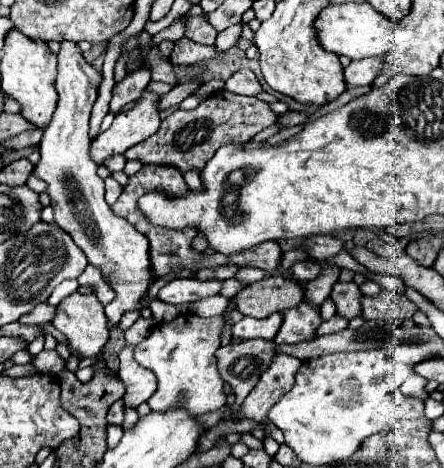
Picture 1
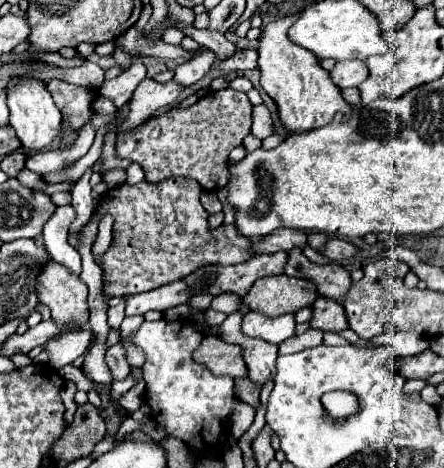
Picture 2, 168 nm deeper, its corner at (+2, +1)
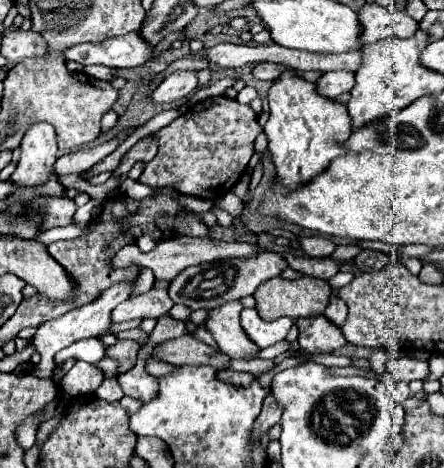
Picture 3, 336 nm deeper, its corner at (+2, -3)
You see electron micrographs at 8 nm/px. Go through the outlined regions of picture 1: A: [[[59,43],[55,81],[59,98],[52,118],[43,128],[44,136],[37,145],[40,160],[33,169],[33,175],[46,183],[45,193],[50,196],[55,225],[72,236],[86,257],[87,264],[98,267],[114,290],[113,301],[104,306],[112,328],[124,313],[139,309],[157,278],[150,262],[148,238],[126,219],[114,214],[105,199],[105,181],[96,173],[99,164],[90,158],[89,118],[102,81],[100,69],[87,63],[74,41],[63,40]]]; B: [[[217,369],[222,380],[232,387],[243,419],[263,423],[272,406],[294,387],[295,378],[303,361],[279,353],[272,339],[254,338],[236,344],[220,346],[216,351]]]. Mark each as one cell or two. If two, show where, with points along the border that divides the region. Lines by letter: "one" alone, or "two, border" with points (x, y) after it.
A: one
B: two, border (277, 351), (273, 361), (240, 404)

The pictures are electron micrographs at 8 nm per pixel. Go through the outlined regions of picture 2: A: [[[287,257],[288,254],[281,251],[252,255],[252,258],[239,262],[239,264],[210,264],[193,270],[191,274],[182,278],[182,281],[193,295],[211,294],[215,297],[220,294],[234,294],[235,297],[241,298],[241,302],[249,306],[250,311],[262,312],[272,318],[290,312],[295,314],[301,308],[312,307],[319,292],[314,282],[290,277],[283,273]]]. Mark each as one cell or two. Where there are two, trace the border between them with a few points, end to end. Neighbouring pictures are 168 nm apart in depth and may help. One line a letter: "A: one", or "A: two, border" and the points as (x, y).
A: two, border (282, 273), (259, 278), (243, 296), (243, 299)

